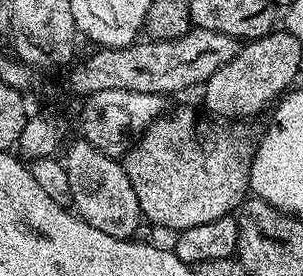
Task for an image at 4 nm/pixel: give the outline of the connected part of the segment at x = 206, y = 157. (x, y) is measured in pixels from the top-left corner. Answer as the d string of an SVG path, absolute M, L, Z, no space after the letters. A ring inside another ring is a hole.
M173 110L139 137L126 155L125 169L133 192L137 192L140 215L155 226L178 232L234 215L247 201L253 142L247 138L211 138L207 143L199 142L194 112Z

